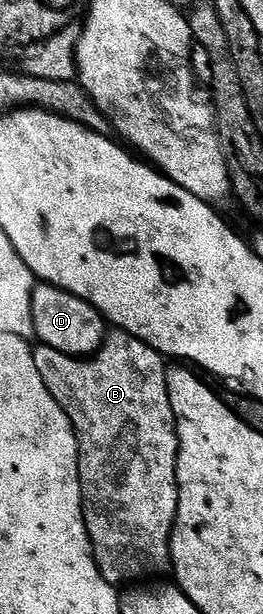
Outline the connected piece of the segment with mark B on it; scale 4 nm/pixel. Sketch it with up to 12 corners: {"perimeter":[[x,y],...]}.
{"perimeter":[[123,329],[42,343],[116,587],[171,569],[179,436],[166,360]]}

